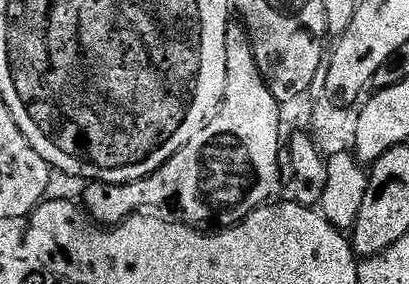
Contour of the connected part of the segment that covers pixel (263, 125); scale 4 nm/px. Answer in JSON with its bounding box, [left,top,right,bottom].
[81,20,284,228]

